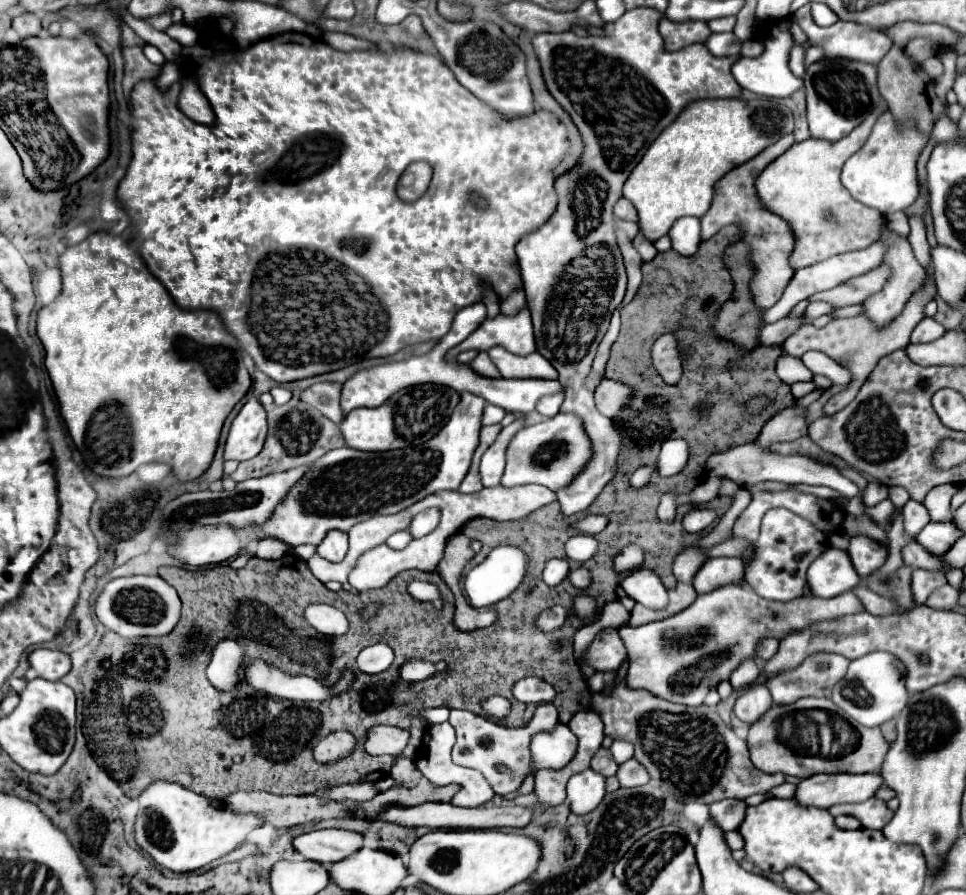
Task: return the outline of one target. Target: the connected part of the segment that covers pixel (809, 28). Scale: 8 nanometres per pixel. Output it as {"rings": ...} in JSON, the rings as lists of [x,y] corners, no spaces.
{"rings":[[[811,4],[799,8],[795,12],[795,18],[797,18],[799,26],[805,30],[805,34],[809,36],[809,44],[825,48],[825,58],[849,58],[849,60],[861,60],[861,62],[879,64],[879,60],[893,46],[893,42],[891,42],[891,38],[887,34],[883,34],[881,30],[871,28],[871,26],[861,26],[857,22],[843,22],[843,20],[839,20],[833,26],[827,26],[827,28],[817,26],[813,22],[813,18],[811,18]]]}

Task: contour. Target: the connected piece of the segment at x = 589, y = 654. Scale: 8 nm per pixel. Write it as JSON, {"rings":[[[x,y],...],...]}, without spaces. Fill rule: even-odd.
{"rings":[[[603,628],[583,652],[583,662],[595,672],[615,672],[625,660],[627,650],[615,628]]]}

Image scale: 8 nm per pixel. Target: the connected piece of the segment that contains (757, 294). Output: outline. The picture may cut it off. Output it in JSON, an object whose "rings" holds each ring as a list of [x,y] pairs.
{"rings":[[[787,134],[779,142],[765,148],[761,154],[757,154],[753,160],[727,172],[717,182],[713,204],[711,204],[709,212],[705,214],[705,216],[711,216],[711,236],[729,224],[743,226],[743,230],[745,230],[743,240],[751,248],[751,262],[755,264],[755,270],[757,270],[755,278],[751,280],[751,290],[753,290],[753,298],[755,298],[757,306],[761,306],[761,309],[770,308],[781,298],[785,286],[789,284],[789,280],[795,274],[795,270],[789,266],[789,256],[795,248],[795,234],[781,216],[763,208],[763,204],[757,196],[757,190],[755,190],[755,178],[757,178],[757,174],[763,172],[765,166],[769,166],[775,158],[779,158],[793,142],[795,142],[793,134]]]}

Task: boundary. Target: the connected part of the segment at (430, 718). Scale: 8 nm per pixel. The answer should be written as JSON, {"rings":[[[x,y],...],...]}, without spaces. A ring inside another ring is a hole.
{"rings":[[[431,708],[431,710],[423,710],[421,716],[429,722],[429,724],[437,724],[437,722],[445,722],[449,718],[449,708]]]}

